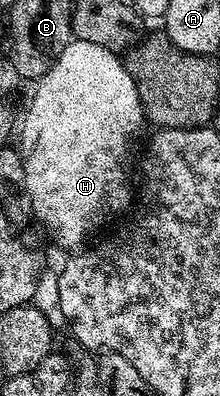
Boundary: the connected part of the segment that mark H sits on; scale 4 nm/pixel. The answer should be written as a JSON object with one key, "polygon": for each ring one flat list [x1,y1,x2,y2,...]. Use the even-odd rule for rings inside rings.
{"polygon":[[74,38,72,43,68,43,68,45,63,49,63,53,59,53,59,57,57,59,54,59,53,62,49,64,49,72,46,73,43,78,36,80,34,87,37,88,34,89,33,100,30,101,29,108,27,108,25,111,25,120,23,120,22,118,19,123,19,135,21,131,21,145,19,144,19,152,22,159,23,174,26,178,27,195,28,197,31,197,31,209,33,210,32,218,36,220,37,223,38,221,41,222,42,225,45,226,47,230,49,230,50,237,53,238,59,246,73,247,69,249,77,249,80,248,82,244,84,244,81,242,83,242,84,239,88,237,88,235,95,234,96,231,99,230,100,227,108,221,108,219,115,218,116,215,120,213,120,211,126,210,125,212,128,212,130,210,131,204,134,202,135,195,134,192,131,190,131,187,129,191,129,166,131,166,133,163,133,146,136,145,137,138,139,138,141,135,141,130,143,130,144,127,147,127,145,109,144,107,142,107,141,98,139,97,139,93,135,89,135,81,127,73,127,69,125,68,122,56,116,51,108,51,107,49,103,49,103,45,91,45,91,41,83,41,79,38]]}

